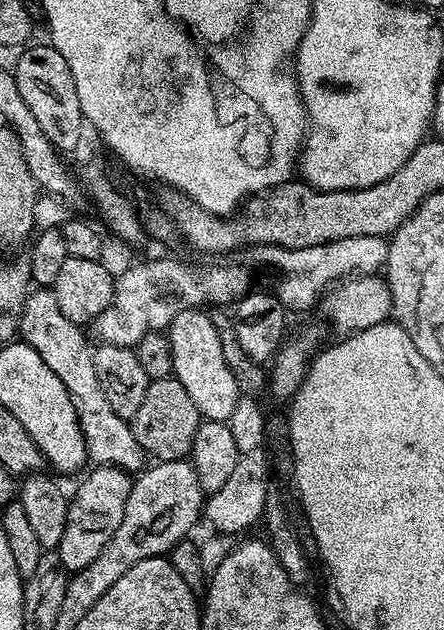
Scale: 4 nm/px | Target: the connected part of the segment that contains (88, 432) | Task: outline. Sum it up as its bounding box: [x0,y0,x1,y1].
[19,289,146,473]

